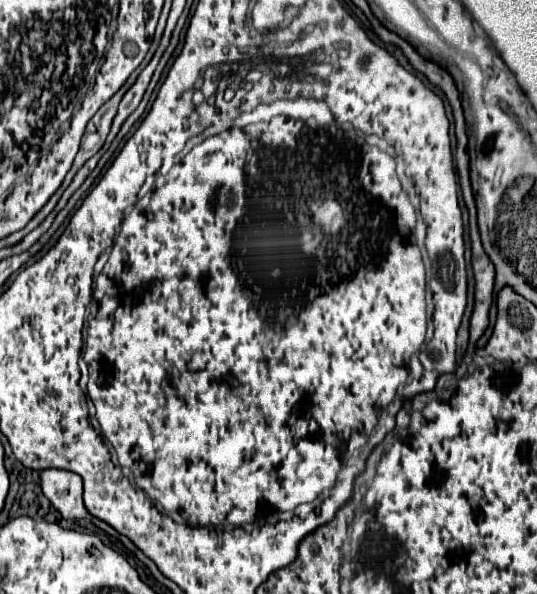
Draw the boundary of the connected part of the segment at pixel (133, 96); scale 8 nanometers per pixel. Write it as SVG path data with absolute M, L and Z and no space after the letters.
M141 71L141 75L139 75L137 81L135 81L135 85L125 93L125 97L123 97L121 103L119 103L117 117L115 117L115 121L113 121L113 131L119 131L119 127L123 125L123 121L137 109L137 105L139 105L141 99L143 99L143 93L145 93L145 89L147 89L147 85L149 85L149 81L151 81L151 75L153 75L153 71Z

